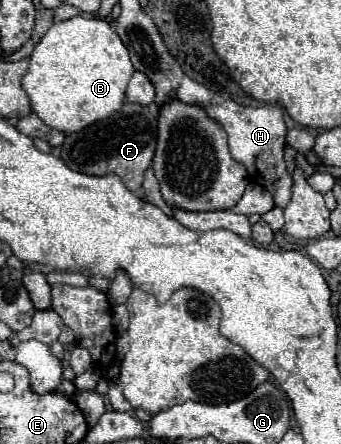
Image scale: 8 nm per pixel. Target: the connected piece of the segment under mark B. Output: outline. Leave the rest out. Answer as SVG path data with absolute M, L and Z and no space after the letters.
M75 16L71 20L53 22L45 32L29 56L29 70L21 84L33 112L47 126L69 134L115 114L125 102L127 82L133 72L129 50L107 20Z

